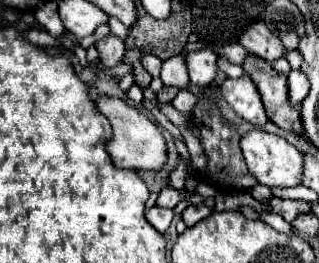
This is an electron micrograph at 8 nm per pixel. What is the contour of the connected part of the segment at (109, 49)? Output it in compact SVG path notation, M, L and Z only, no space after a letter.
M109 34L103 40L95 42L95 48L99 50L99 58L101 58L101 62L105 66L117 66L117 64L121 64L121 58L125 54L123 46L125 46L123 40L117 38L117 36L113 36L113 34Z

